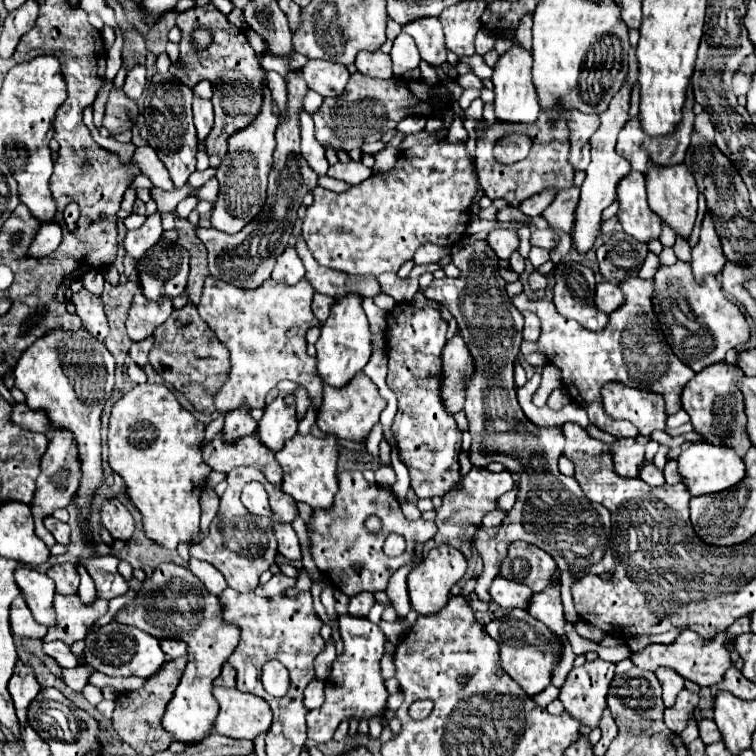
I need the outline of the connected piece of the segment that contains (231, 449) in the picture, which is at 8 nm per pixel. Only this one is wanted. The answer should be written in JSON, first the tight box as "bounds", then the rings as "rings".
{"bounds":[203,432,283,486],"rings":[[[219,432],[211,442],[203,444],[203,460],[217,472],[229,472],[237,466],[253,466],[265,474],[265,478],[279,486],[283,480],[283,470],[277,466],[275,454],[267,450],[255,436],[239,438],[237,442],[227,442],[223,432]]]}

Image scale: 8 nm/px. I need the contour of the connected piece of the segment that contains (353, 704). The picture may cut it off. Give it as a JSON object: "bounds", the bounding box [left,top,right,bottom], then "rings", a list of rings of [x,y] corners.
{"bounds":[307,614,389,744],"rings":[[[351,614],[339,616],[339,630],[345,648],[343,654],[337,656],[331,676],[327,678],[329,686],[325,686],[325,704],[317,710],[307,712],[307,738],[319,744],[333,738],[333,732],[341,720],[349,720],[351,716],[355,716],[357,720],[361,718],[369,720],[371,716],[379,716],[387,708],[389,694],[385,690],[381,668],[379,668],[385,634],[371,620]]]}

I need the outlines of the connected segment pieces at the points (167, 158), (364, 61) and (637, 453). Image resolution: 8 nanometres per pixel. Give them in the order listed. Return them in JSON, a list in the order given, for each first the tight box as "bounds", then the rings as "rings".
[{"bounds":[143,76,197,188],"rings":[[[153,76],[145,88],[145,110],[143,118],[147,124],[147,144],[155,148],[161,162],[167,166],[175,188],[181,188],[187,178],[195,172],[195,154],[197,154],[197,132],[191,116],[191,88],[185,86],[175,76],[165,76],[157,80]]]},{"bounds":[355,50,391,78],"rings":[[[381,50],[377,52],[361,52],[357,54],[355,66],[361,74],[369,76],[369,78],[391,78],[391,60],[389,54],[383,54]]]},{"bounds":[613,444,643,476],"rings":[[[615,444],[613,446],[613,464],[615,472],[621,476],[637,476],[639,464],[643,462],[643,448],[633,444]]]}]

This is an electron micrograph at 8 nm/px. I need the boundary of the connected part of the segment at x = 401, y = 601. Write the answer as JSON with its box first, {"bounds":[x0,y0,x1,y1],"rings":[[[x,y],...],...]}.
{"bounds":[387,560,417,616],"rings":[[[413,560],[411,566],[403,566],[401,570],[397,570],[397,574],[393,574],[393,578],[387,584],[387,596],[391,598],[397,616],[405,616],[411,610],[411,600],[409,600],[409,592],[407,592],[407,574],[417,566],[417,560]]]}

